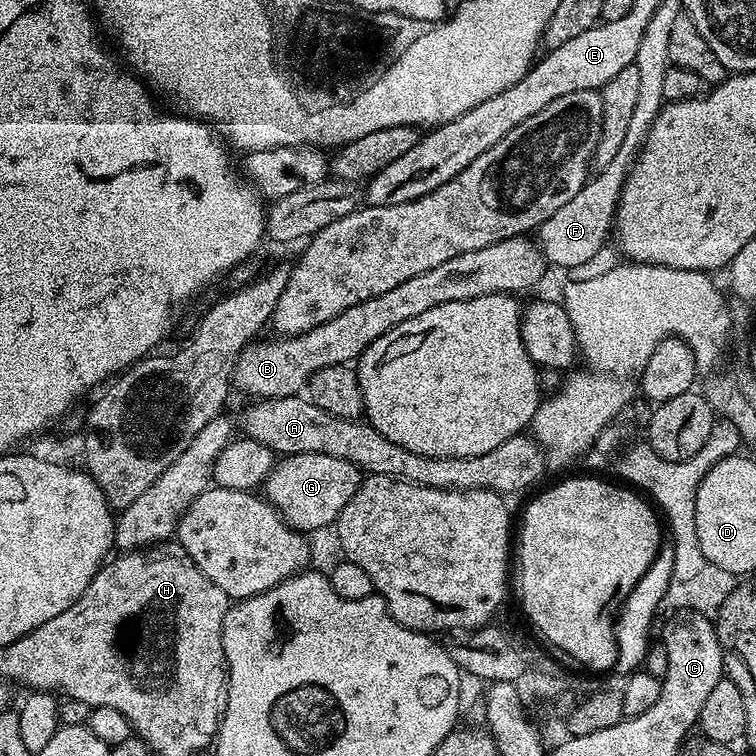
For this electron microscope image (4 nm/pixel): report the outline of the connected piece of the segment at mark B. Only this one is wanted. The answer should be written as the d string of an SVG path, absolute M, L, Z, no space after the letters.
M527 235L511 236L502 242L482 246L482 250L458 254L458 258L450 258L450 262L434 266L434 270L426 270L426 274L409 278L402 282L402 286L394 286L394 290L386 290L386 294L378 298L370 298L366 302L358 302L358 306L350 306L350 310L342 310L342 314L330 318L330 322L322 326L314 326L314 330L309 332L272 340L260 338L247 344L236 363L235 387L249 392L252 398L262 400L294 396L318 370L359 361L360 355L374 341L382 338L382 334L425 310L442 306L442 302L458 302L499 292L521 294L527 288L534 287L543 278L546 269L539 243L528 239L532 238Z

